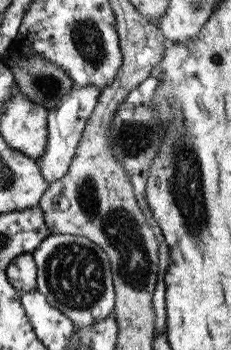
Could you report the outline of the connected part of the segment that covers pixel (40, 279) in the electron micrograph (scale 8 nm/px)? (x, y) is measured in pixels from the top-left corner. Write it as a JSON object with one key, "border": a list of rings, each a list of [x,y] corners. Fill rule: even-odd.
{"border":[[[50,234],[50,237],[44,239],[40,243],[40,247],[32,252],[32,258],[38,268],[36,287],[40,290],[40,294],[46,296],[46,302],[60,310],[75,325],[75,329],[106,319],[114,312],[116,293],[112,282],[112,266],[108,260],[108,253],[92,241],[70,234]]]}

